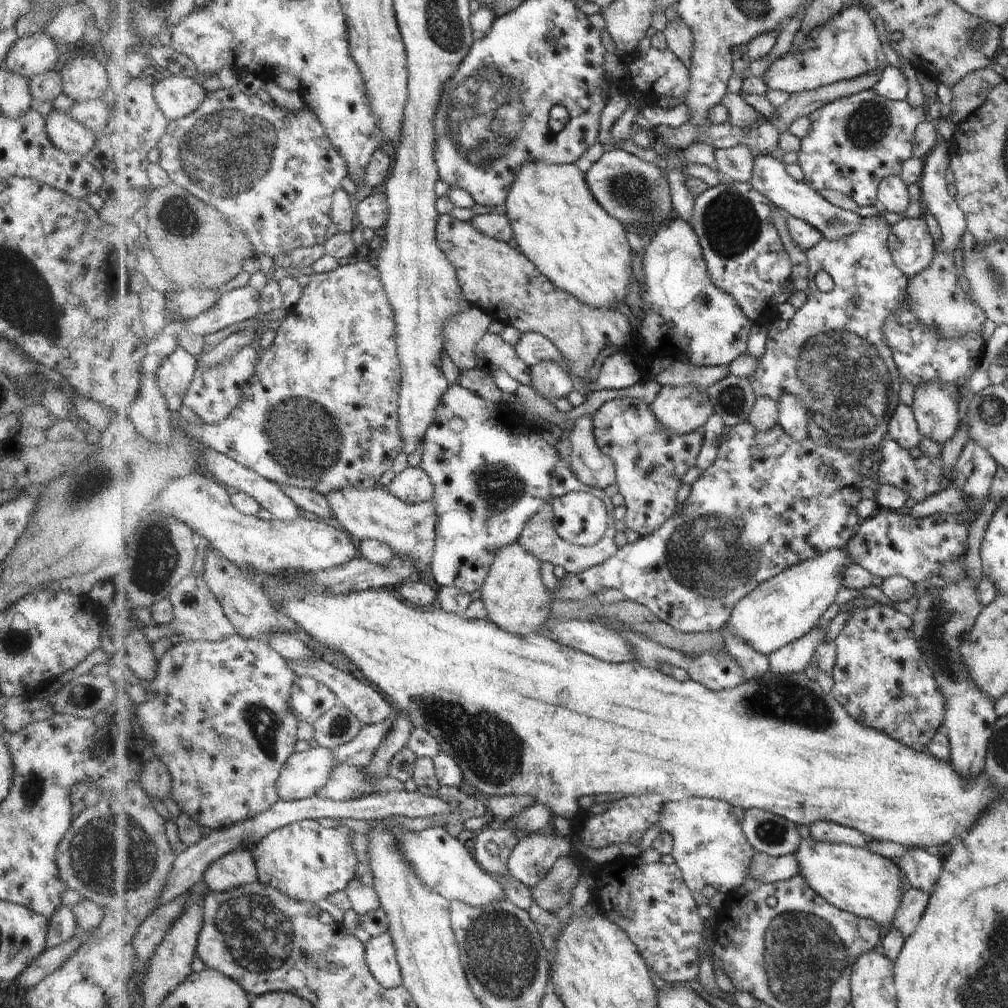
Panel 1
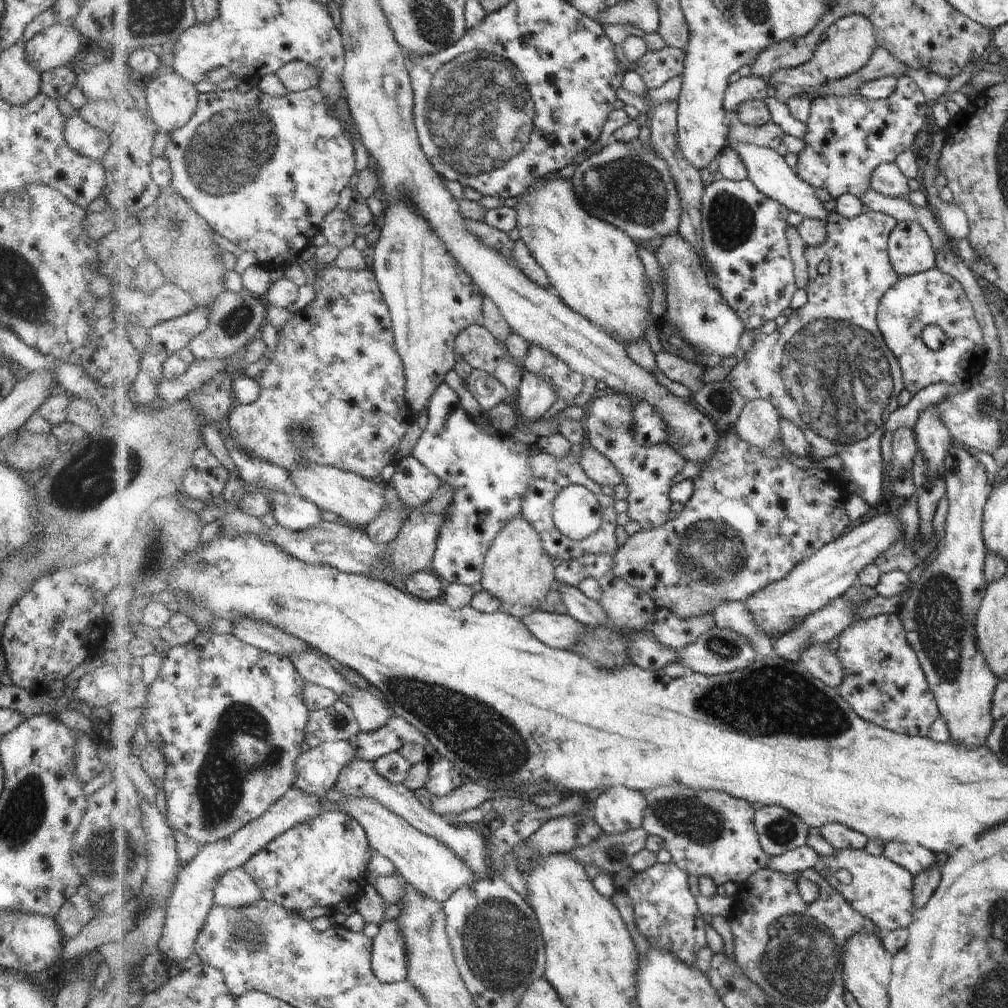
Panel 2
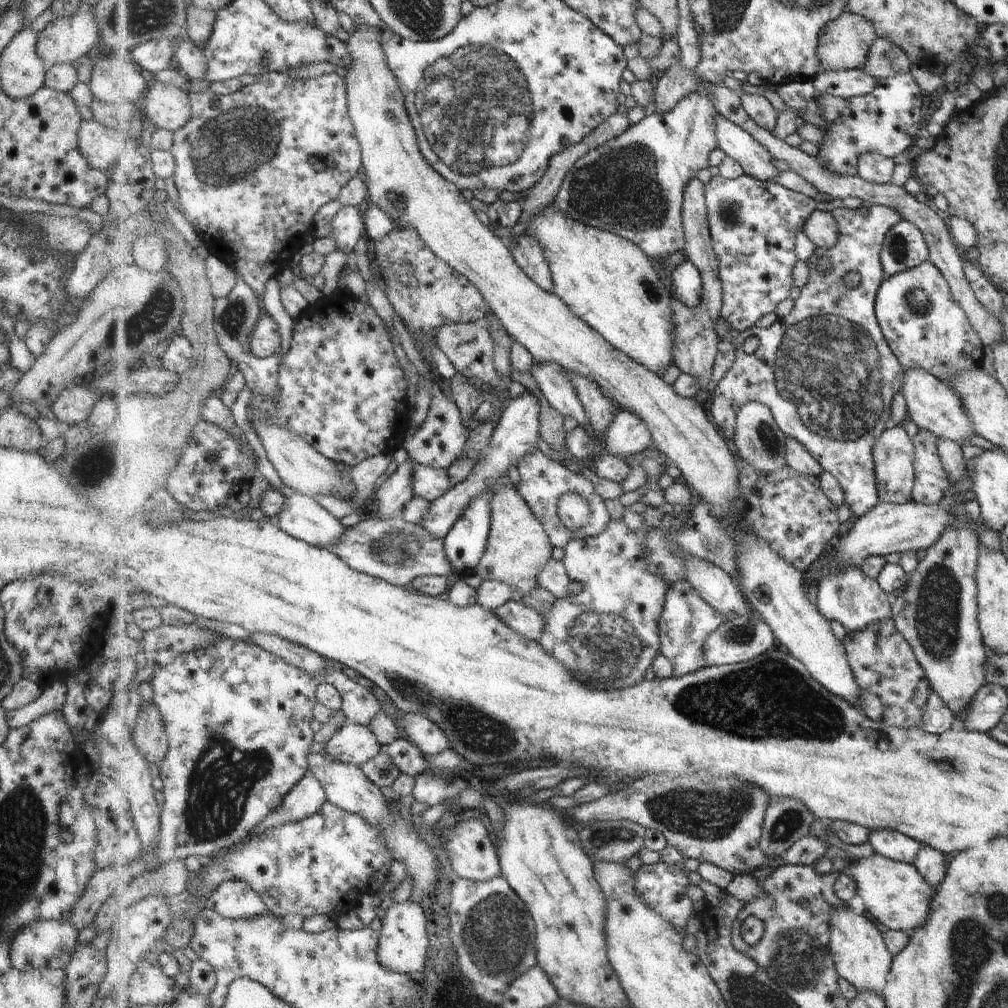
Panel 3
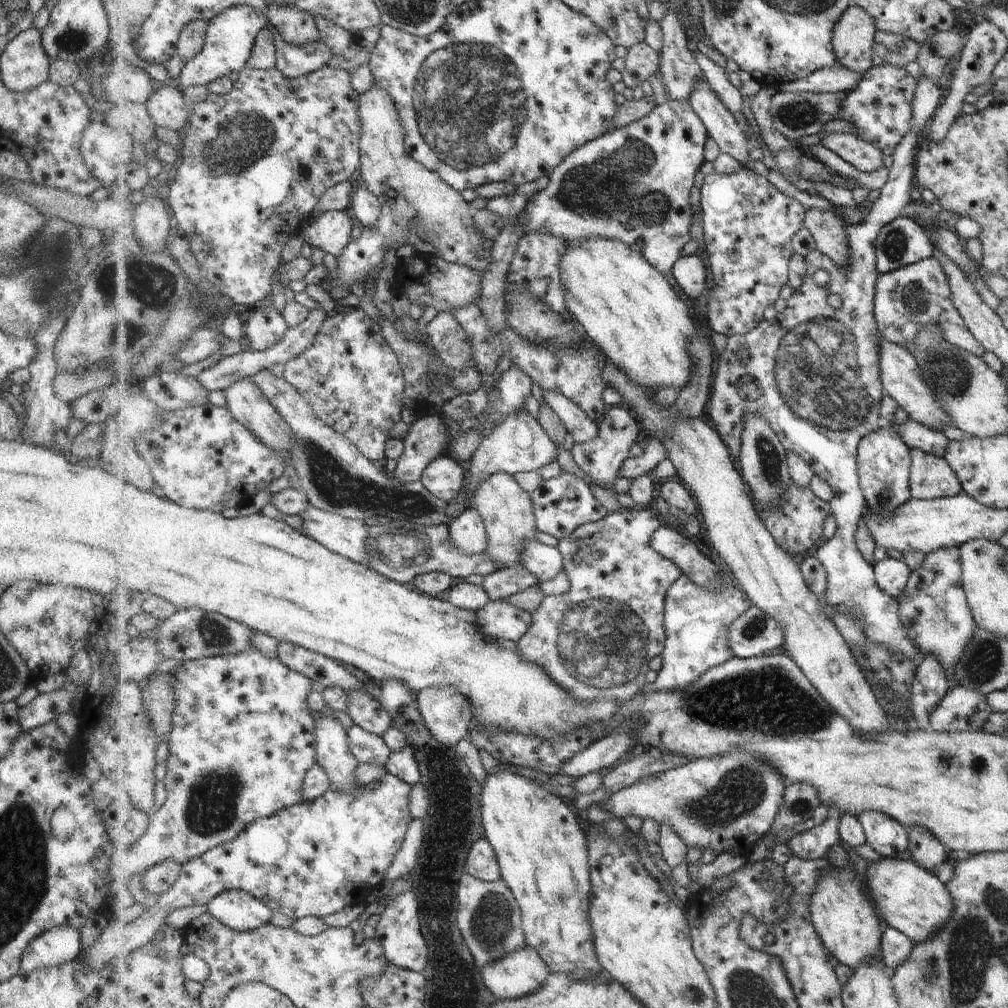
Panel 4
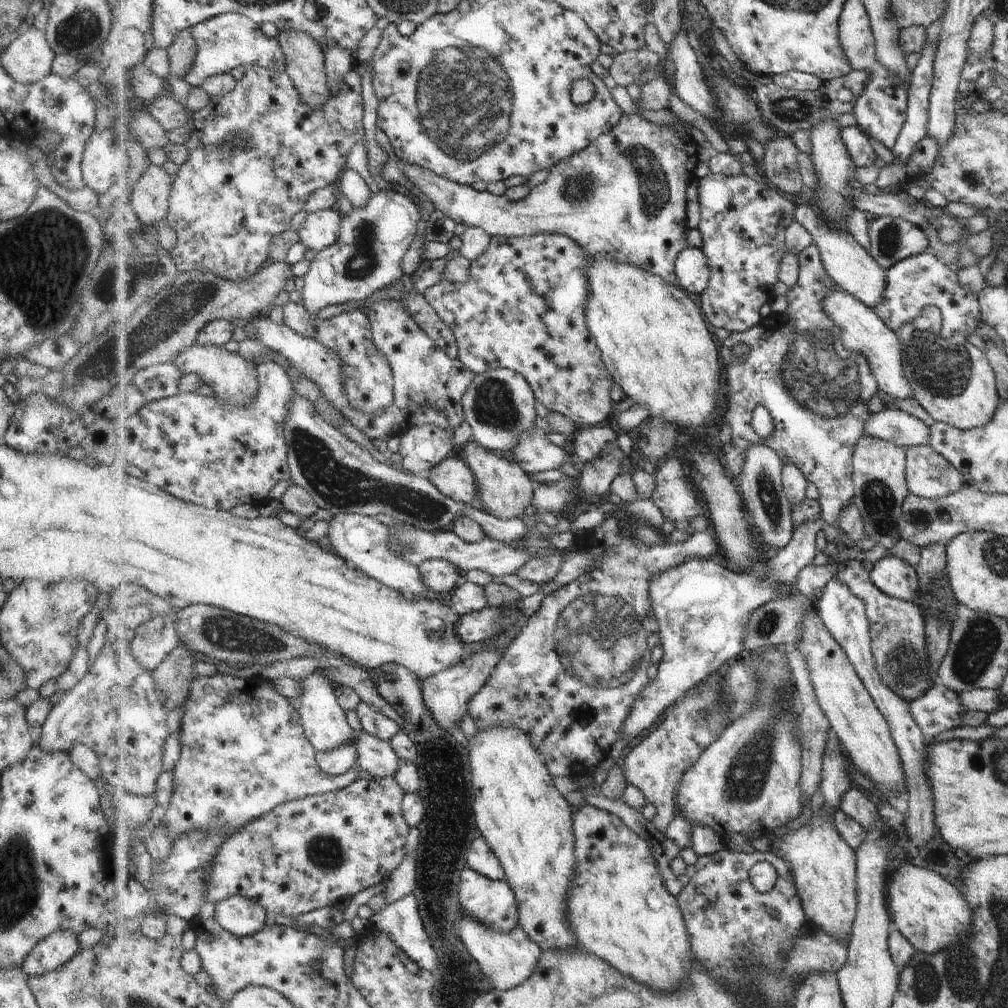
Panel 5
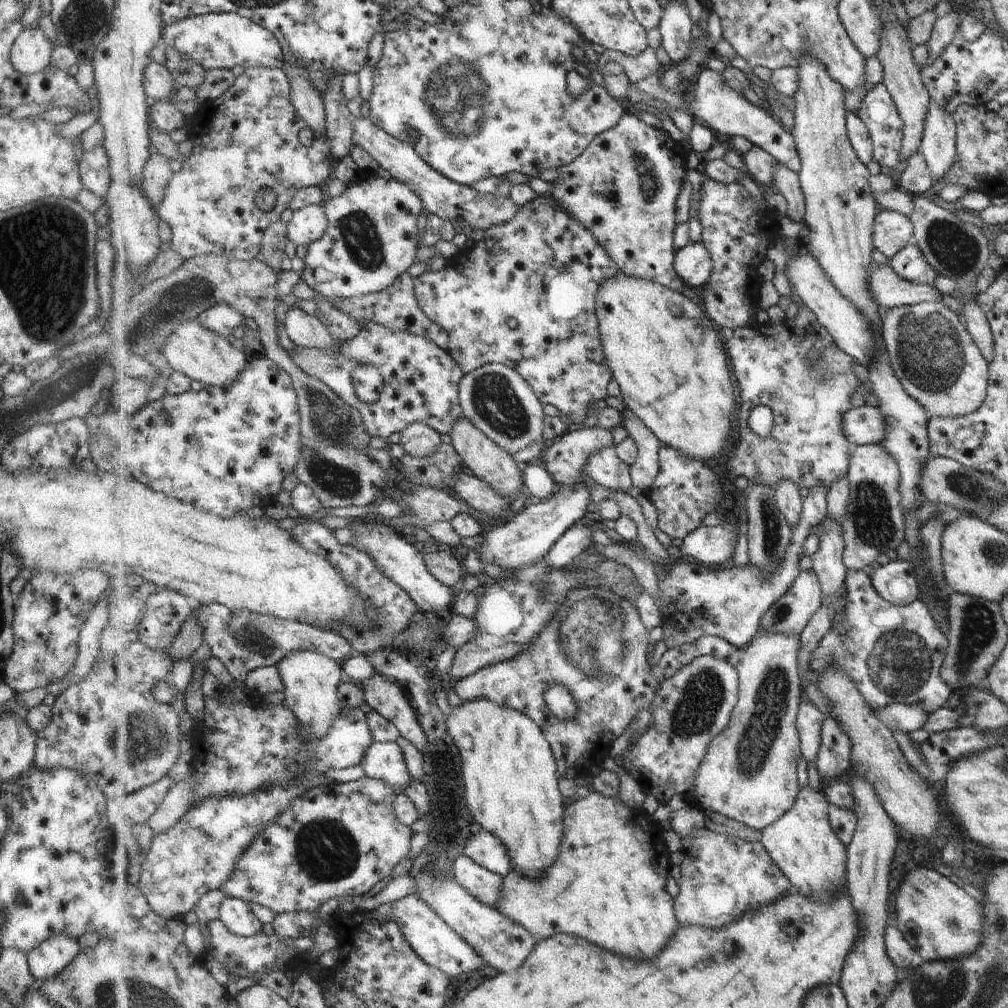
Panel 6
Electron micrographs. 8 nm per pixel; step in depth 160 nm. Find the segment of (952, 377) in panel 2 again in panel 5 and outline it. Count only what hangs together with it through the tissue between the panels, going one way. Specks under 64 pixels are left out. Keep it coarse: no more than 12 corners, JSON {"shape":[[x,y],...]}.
{"shape":[[930,251],[887,271],[875,310],[897,333],[925,306],[943,338],[980,321],[976,296]]}

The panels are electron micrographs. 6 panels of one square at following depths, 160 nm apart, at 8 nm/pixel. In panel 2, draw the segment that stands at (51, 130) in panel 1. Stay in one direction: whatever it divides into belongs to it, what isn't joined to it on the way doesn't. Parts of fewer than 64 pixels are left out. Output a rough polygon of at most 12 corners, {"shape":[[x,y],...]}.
{"shape":[[76,112],[65,118],[64,143],[98,161],[109,146],[107,132]]}

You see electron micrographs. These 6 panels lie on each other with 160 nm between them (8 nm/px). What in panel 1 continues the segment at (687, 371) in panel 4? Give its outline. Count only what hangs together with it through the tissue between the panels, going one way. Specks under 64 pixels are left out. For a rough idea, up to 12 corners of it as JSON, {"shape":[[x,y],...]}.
{"shape":[[527,162],[519,250],[591,308],[625,304],[624,224],[575,164]]}

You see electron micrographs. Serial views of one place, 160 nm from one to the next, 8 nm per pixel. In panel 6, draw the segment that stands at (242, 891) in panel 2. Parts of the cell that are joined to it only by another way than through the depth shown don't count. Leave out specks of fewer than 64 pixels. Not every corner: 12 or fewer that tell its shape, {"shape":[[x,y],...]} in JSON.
{"shape":[[225,898],[220,920],[241,937],[257,936],[263,924],[249,902]]}

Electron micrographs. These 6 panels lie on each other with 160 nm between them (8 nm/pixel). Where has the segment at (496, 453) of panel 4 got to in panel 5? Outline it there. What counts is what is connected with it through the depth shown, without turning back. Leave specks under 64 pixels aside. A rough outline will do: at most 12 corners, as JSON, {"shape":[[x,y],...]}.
{"shape":[[543,429],[523,432],[506,456],[527,475],[576,461]]}

